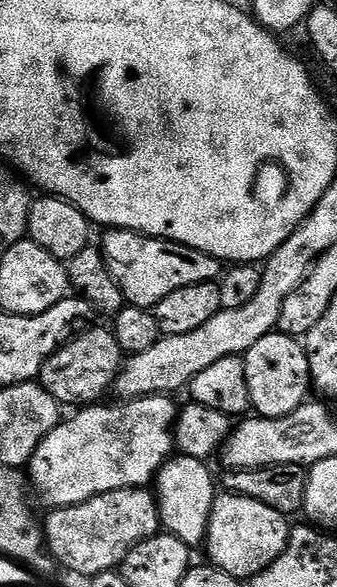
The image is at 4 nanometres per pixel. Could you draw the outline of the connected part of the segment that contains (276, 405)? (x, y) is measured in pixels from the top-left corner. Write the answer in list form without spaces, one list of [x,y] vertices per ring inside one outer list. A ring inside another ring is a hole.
[[[278,331],[265,335],[265,339],[253,343],[247,353],[242,354],[245,367],[245,383],[249,383],[251,409],[260,417],[281,419],[308,400],[312,392],[311,368],[304,342]]]

